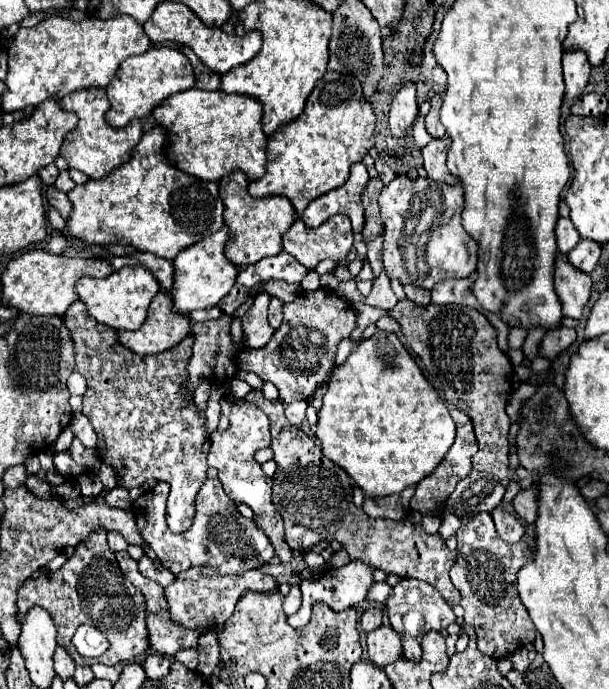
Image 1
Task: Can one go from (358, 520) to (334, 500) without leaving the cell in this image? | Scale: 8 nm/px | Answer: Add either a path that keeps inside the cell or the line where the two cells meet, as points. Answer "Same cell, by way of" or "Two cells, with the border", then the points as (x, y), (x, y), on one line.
Same cell, by way of (344, 512)

